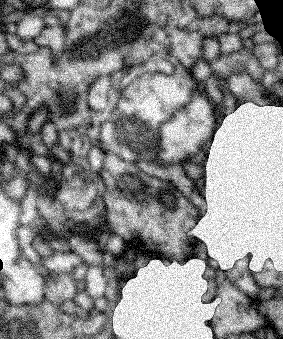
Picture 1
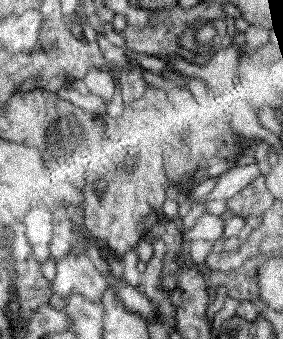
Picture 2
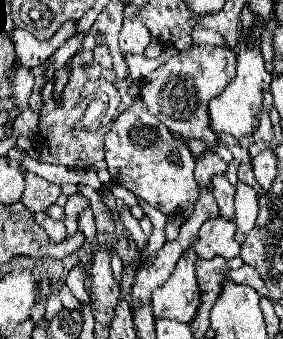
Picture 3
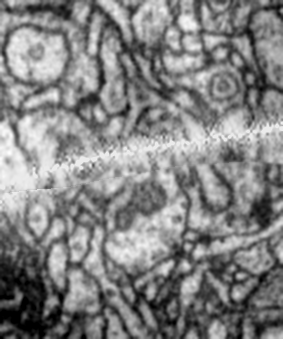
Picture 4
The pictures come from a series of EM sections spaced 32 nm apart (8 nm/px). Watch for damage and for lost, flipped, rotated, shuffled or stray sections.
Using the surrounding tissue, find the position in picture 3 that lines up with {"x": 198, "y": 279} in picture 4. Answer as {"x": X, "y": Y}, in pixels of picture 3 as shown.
{"x": 95, "y": 208}

